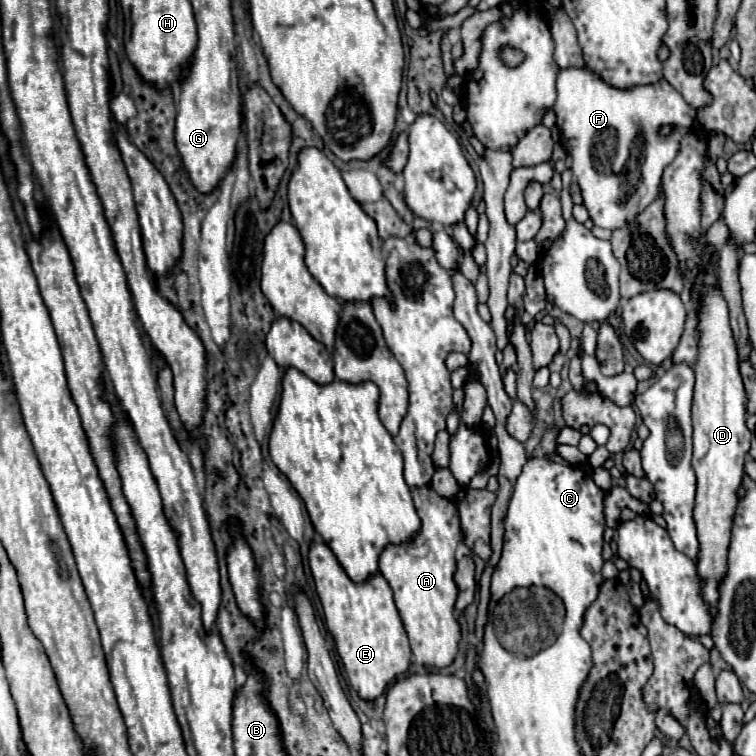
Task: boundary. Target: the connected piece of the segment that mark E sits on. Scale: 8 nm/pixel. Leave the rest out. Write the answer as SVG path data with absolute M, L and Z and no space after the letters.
M321 541L311 545L309 565L319 599L323 603L325 623L335 639L349 685L361 699L373 701L383 695L385 687L411 665L411 649L399 611L393 603L393 591L381 573L373 575L361 585L353 583L335 559L333 551Z

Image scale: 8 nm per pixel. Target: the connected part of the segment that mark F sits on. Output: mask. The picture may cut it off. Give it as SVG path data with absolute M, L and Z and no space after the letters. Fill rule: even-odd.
M567 67L557 73L557 99L553 111L567 145L571 145L571 169L581 187L583 205L587 207L593 223L607 229L623 227L627 219L631 219L631 213L637 215L657 197L663 169L677 157L681 137L689 131L689 127L693 127L697 115L697 111L687 105L665 79L651 85L617 89L605 83L597 73L589 71L589 67ZM665 125L669 125L671 131L661 135L661 127Z

